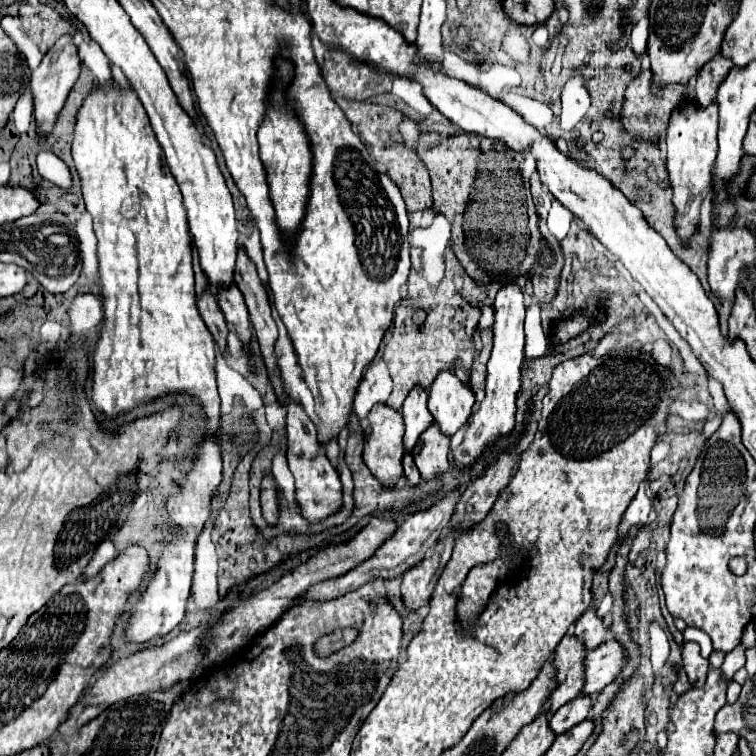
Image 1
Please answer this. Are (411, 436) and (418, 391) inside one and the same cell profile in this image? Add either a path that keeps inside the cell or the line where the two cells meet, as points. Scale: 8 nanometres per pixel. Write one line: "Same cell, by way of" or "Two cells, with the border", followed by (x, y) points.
Same cell, by way of (415, 393)

